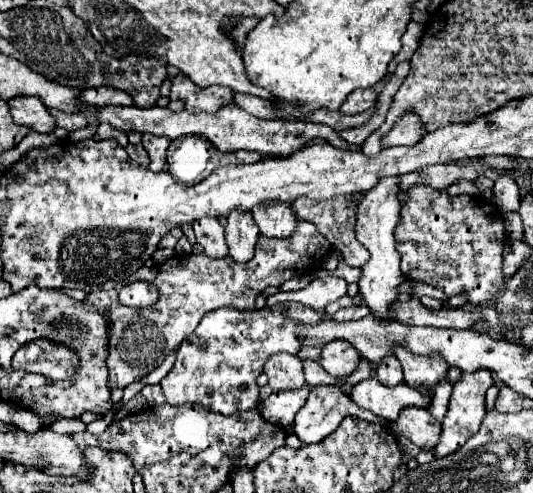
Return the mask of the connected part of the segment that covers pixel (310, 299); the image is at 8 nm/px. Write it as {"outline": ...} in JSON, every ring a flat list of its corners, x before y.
{"outline":[[326,276,326,278,312,280,306,288,302,288,298,292,278,292,278,294,270,296,268,306,300,302,300,304,306,304,308,308,318,308,320,312,324,312,326,304,338,300,344,294,346,294,346,282,342,278]]}

